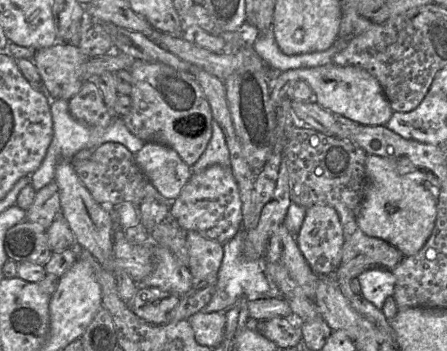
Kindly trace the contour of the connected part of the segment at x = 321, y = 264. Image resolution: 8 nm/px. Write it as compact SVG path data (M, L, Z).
M326 204L306 208L296 235L304 259L318 276L327 276L341 265L343 229L336 210Z

